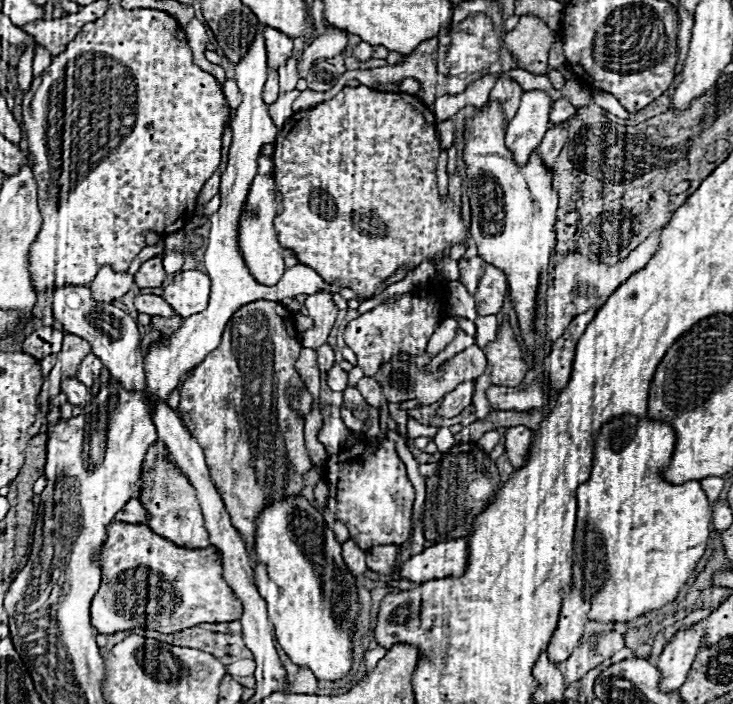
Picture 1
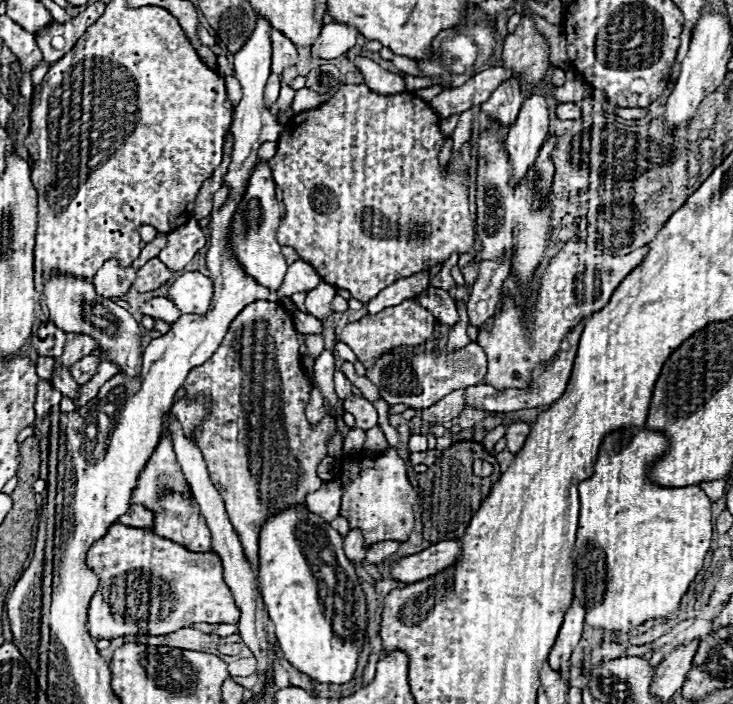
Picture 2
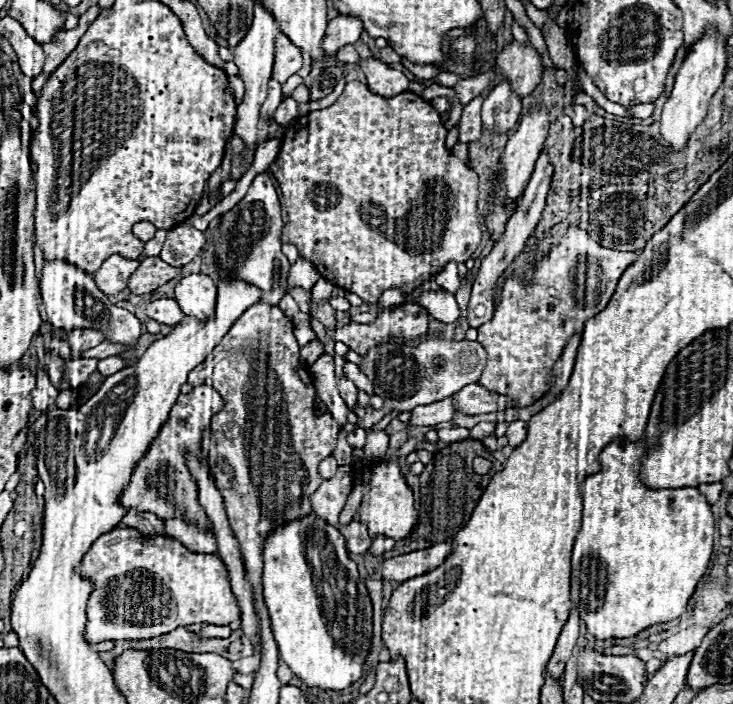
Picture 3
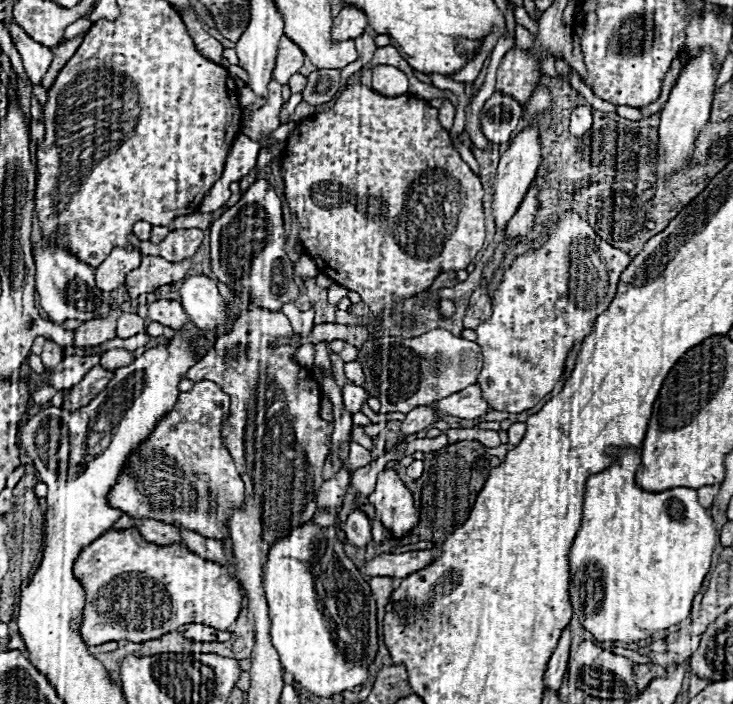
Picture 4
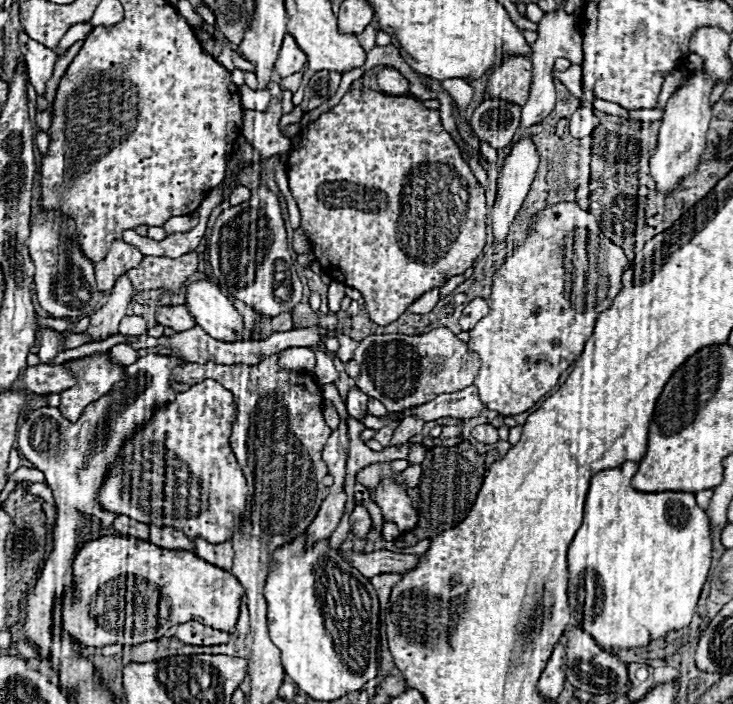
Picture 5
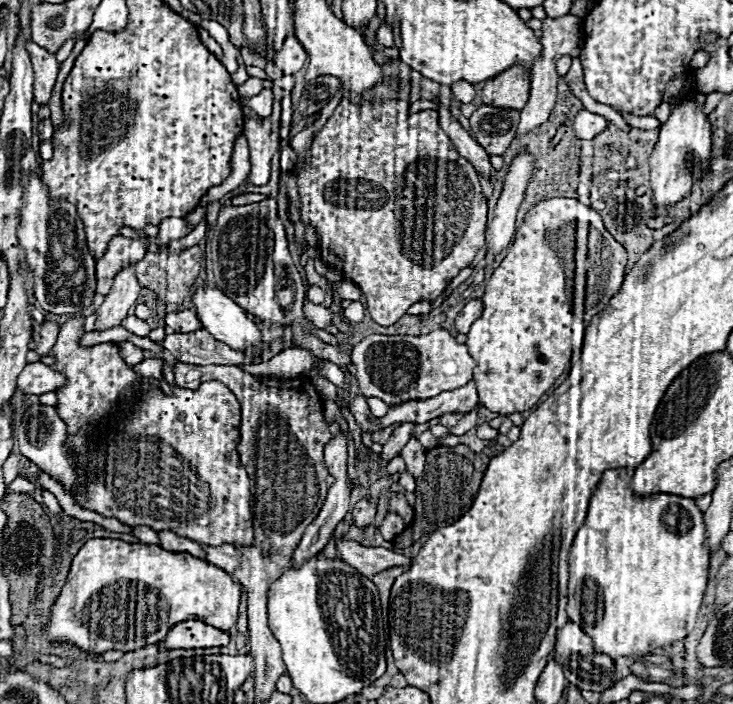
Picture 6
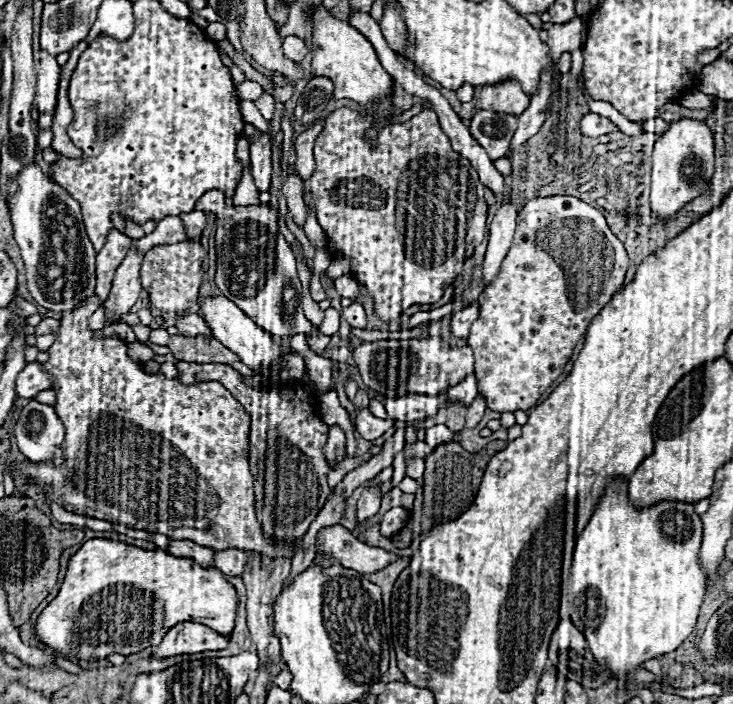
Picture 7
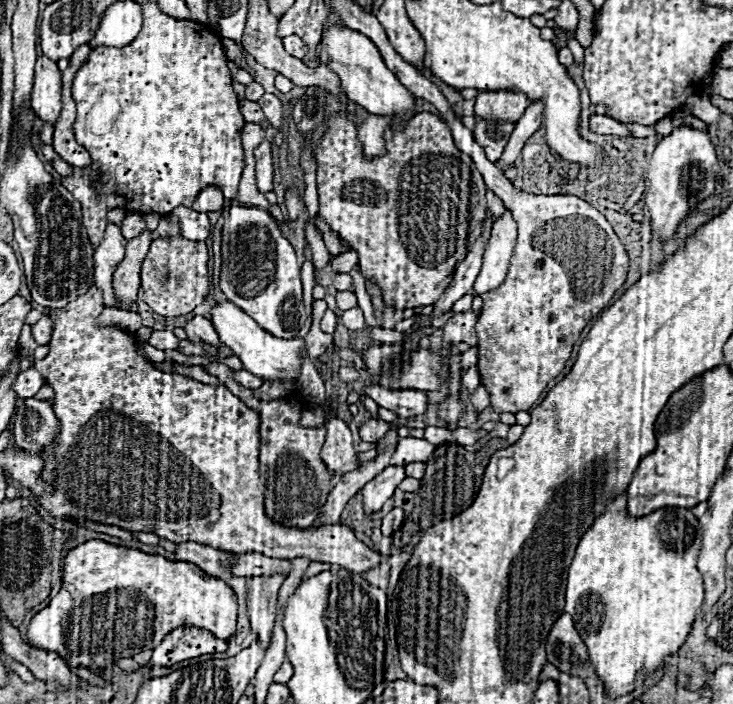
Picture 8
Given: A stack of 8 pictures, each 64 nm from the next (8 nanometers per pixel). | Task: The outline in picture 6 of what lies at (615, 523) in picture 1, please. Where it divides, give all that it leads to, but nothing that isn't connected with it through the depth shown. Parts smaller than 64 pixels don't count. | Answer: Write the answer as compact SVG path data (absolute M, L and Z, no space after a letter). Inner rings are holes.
M632 468L606 470L602 474L602 480L590 498L586 522L576 532L568 556L568 616L572 622L580 624L588 636L592 636L596 652L604 652L612 660L622 656L646 656L658 646L688 636L702 604L710 564L710 554L704 546L704 516L696 502L674 494L632 494L628 486L632 474Z

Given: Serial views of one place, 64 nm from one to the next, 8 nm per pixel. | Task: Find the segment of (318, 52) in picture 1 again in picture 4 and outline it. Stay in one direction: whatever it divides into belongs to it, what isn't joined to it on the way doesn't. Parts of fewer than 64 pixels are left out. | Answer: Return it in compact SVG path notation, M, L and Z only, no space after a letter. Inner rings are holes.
M344 6L342 12L332 20L332 40L342 42L342 40L354 40L364 34L364 28L368 24L368 18L364 12L352 6Z

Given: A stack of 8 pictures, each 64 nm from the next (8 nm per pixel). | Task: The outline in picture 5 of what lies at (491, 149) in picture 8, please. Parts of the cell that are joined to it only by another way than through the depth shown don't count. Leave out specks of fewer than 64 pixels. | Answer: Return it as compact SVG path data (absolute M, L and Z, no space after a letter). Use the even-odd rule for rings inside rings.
M486 100L470 118L470 126L480 140L500 150L510 144L520 124L520 106L506 100Z

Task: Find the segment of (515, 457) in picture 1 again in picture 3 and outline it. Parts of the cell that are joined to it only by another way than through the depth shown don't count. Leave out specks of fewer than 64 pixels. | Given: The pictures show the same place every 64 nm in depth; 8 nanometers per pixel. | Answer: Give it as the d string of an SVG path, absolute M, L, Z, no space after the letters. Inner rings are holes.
M522 420L512 422L512 424L508 426L508 432L506 432L506 436L508 436L508 440L510 440L510 446L512 446L512 448L518 448L518 446L524 442L526 432L528 432L528 424L526 424L526 422L522 422Z

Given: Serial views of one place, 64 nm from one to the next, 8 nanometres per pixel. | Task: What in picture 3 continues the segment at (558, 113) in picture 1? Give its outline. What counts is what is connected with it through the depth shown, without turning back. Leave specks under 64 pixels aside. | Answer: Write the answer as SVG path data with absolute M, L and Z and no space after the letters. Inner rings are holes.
M572 104L572 106L566 106L566 108L564 108L564 114L572 118L574 126L582 126L582 124L586 122L586 118L588 118L588 112L586 112L586 108L584 108L584 106L576 106L576 104Z

